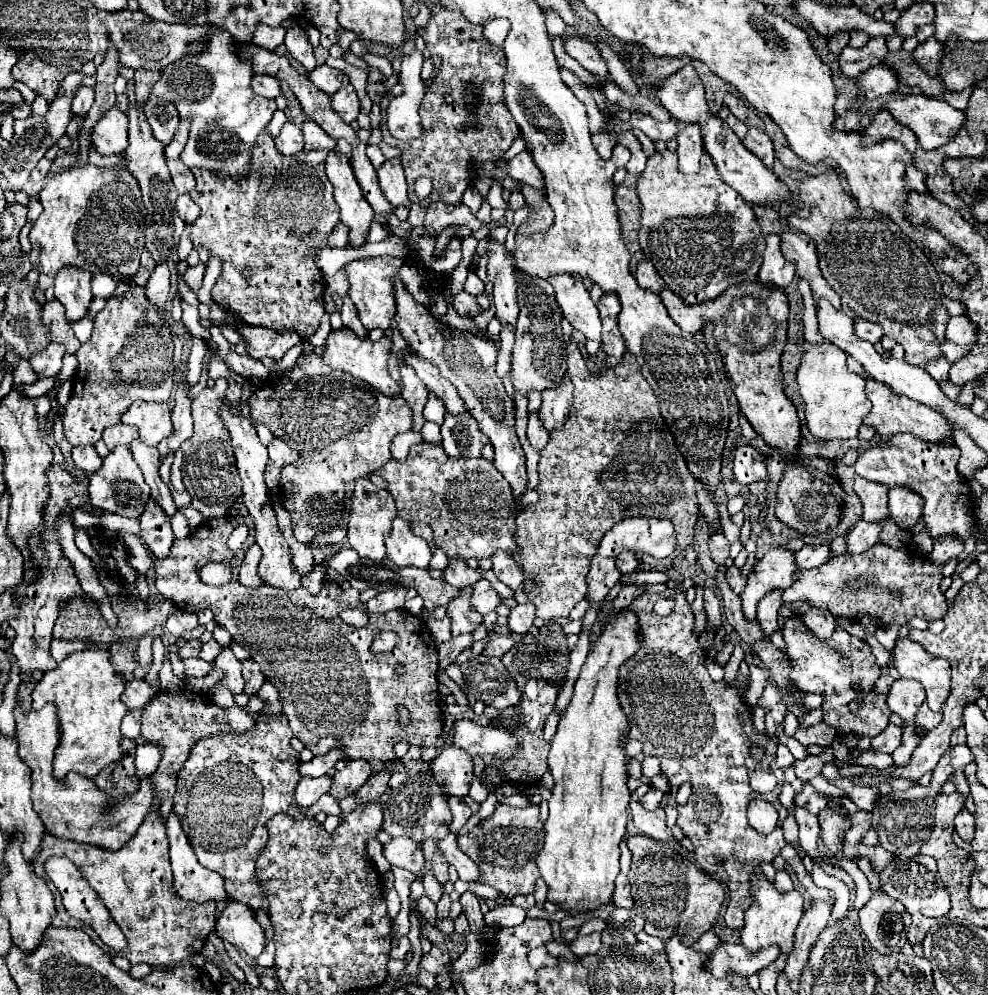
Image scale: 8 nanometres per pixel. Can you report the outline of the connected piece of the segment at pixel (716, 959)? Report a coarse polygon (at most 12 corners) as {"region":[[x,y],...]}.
{"region":[[723,942],[709,956],[717,978],[737,972],[751,976],[779,958],[779,948],[745,952]]}

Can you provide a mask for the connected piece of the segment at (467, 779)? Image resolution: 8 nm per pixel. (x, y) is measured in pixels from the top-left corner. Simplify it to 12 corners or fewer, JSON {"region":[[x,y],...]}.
{"region":[[455,746],[431,762],[443,794],[467,796],[473,758]]}

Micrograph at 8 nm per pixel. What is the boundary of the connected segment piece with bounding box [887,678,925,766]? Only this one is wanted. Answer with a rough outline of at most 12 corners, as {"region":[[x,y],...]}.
{"region":[[895,680],[887,706],[905,720],[903,748],[891,756],[909,764],[917,746],[915,714],[925,700],[917,680]]}

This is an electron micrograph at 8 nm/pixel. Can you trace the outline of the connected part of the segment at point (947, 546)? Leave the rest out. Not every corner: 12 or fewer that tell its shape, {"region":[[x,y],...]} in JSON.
{"region":[[957,536],[933,540],[929,558],[935,564],[957,558],[963,540]]}

